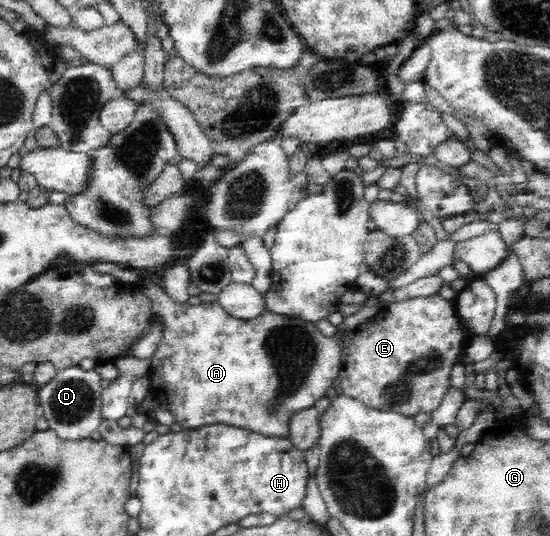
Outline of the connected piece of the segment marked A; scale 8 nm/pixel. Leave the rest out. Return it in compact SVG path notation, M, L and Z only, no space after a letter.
M149 278L141 281L143 292L151 298L151 308L153 314L161 317L163 323L162 339L156 348L152 358L151 371L148 373L149 394L158 399L159 405L167 409L174 415L178 424L182 425L183 429L198 429L203 425L212 425L214 422L223 423L240 429L247 429L254 433L264 434L266 437L286 437L288 438L289 423L291 417L302 411L314 406L314 403L320 397L326 396L326 391L333 385L335 379L339 377L342 365L342 348L343 341L335 336L326 337L320 332L318 325L312 322L306 322L300 318L292 316L281 316L265 310L264 313L253 317L252 319L241 320L226 312L220 303L200 302L198 305L190 305L188 302L178 303L174 301L164 290L157 284L154 284Z

